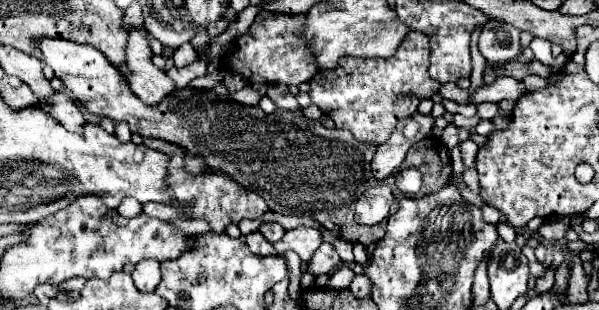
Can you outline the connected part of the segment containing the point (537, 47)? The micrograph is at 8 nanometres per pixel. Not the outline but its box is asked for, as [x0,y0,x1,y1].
[530,38,564,74]

